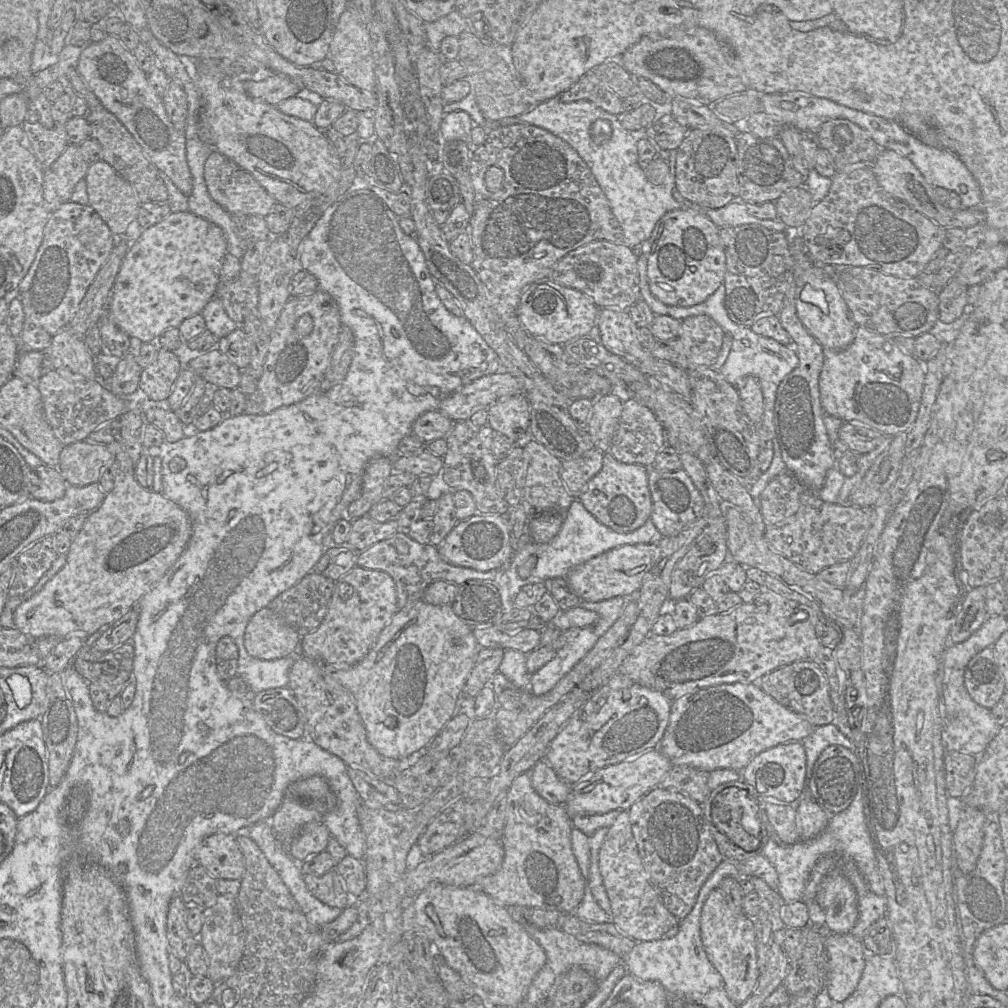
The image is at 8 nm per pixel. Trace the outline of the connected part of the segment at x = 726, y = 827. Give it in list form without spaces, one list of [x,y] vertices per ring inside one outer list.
[[[738,788],[720,791],[712,803],[712,818],[720,833],[747,852],[760,847],[759,800]]]

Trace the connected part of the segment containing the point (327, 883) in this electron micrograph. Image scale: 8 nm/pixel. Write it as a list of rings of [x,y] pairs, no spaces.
[[[335,870],[321,876],[304,874],[303,879],[312,895],[328,906],[343,910],[357,905],[357,899],[347,892],[341,876]]]

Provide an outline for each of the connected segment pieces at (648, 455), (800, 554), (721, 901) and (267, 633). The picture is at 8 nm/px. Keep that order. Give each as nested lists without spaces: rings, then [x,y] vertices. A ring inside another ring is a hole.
[[[634,398],[625,401],[609,453],[622,463],[650,468],[654,467],[655,458],[665,445],[666,433],[656,415]]]
[[[813,495],[791,517],[767,525],[764,536],[774,551],[800,568],[817,574],[839,562],[851,561],[872,522],[872,509],[826,503],[818,495]]]
[[[717,888],[709,893],[703,904],[700,933],[704,950],[722,976],[728,997],[740,1006],[752,994],[760,975],[753,920],[742,912],[731,909],[722,890]]]
[[[268,607],[257,611],[244,633],[244,647],[249,655],[261,660],[293,656],[301,637]]]

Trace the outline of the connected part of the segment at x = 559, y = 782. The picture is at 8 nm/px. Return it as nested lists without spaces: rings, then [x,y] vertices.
[[[545,760],[536,763],[529,774],[534,790],[543,799],[551,804],[565,805],[571,786]]]

